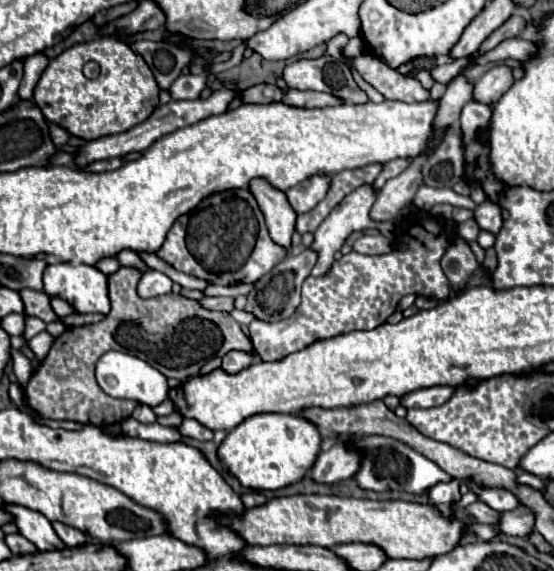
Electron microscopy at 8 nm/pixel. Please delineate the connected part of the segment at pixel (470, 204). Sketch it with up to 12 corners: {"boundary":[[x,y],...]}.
{"boundary":[[422,185],[414,205],[430,211],[434,203],[448,203],[474,209],[469,196],[460,196],[451,188]]}

